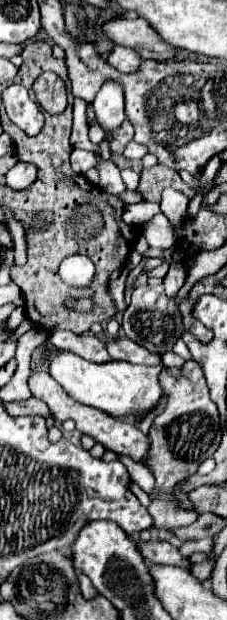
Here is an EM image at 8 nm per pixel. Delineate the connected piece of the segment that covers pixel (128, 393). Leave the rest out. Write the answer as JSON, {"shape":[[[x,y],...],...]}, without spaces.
{"shape":[[[59,353],[49,363],[49,375],[67,391],[67,395],[71,395],[79,403],[97,407],[113,417],[129,417],[135,413],[145,415],[161,397],[161,387],[157,383],[159,371],[161,367],[133,365],[127,361],[91,363],[75,353]]]}

